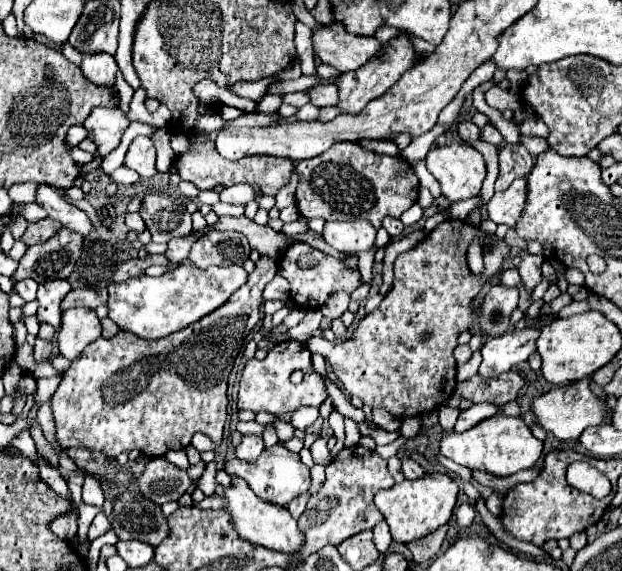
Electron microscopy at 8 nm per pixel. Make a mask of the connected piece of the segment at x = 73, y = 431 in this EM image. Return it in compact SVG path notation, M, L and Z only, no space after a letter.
M262 255L256 261L256 269L248 275L246 285L242 285L226 305L222 305L212 315L196 321L184 331L176 331L158 341L146 341L134 333L120 331L112 339L98 337L78 359L72 361L70 369L52 395L52 415L56 423L56 441L62 449L68 447L90 447L102 451L116 459L122 451L138 449L146 457L162 457L172 449L186 449L194 433L208 435L216 445L222 441L222 429L226 421L226 383L232 371L234 359L244 345L246 335L260 321L260 303L266 283L276 275L276 259Z

